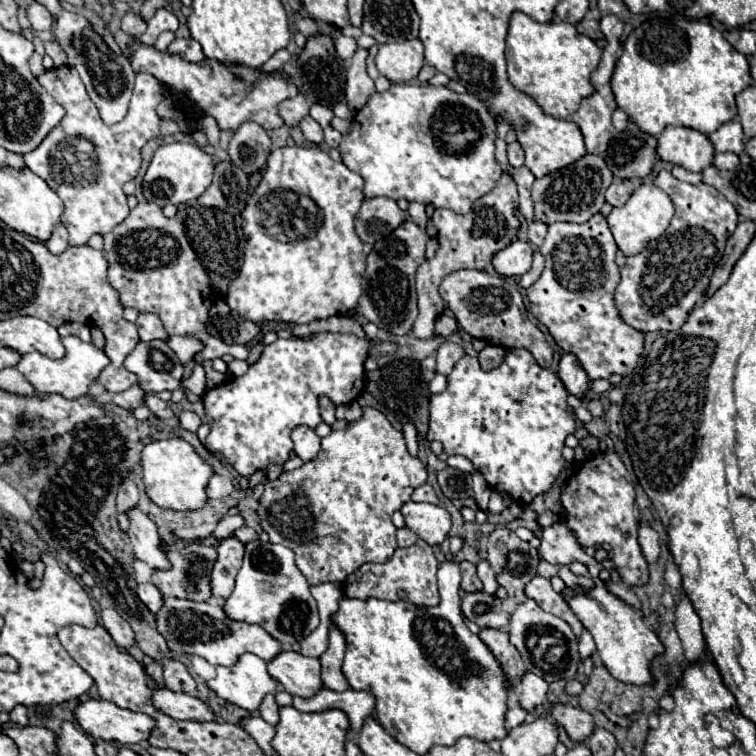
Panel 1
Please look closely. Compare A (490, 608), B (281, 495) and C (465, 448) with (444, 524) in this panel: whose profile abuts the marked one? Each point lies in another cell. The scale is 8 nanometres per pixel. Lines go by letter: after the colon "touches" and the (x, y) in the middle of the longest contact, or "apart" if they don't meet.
A: apart
B: touches (404, 503)
C: apart

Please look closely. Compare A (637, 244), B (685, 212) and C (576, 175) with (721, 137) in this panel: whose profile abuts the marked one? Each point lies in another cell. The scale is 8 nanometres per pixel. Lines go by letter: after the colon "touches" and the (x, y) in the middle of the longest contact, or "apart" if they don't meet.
A: apart
B: apart
C: apart

